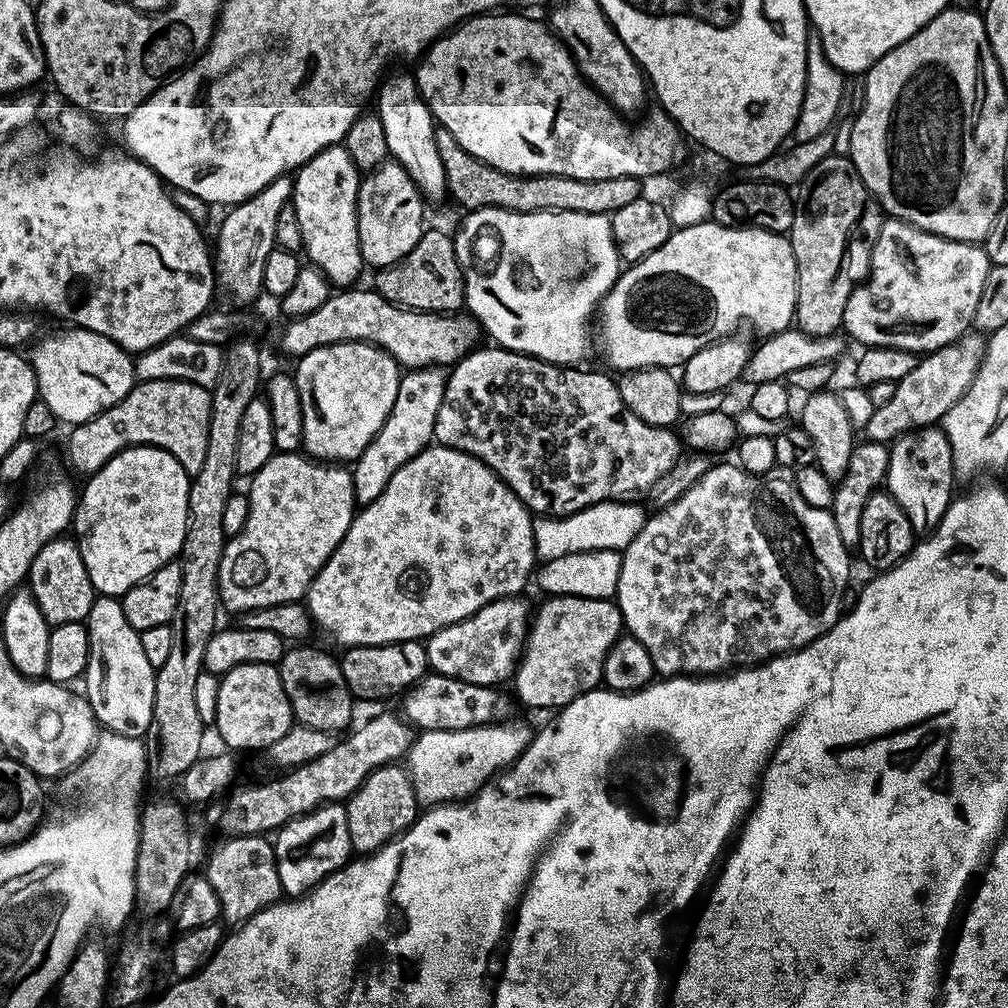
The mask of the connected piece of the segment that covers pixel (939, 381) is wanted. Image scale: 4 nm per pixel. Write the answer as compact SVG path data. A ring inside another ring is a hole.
M965 334L953 344L939 348L937 352L929 352L896 384L890 401L883 403L870 414L870 422L864 429L863 435L867 439L888 444L902 434L913 432L915 428L931 428L943 421L945 414L966 394L970 382L975 378L984 358L986 340L980 334Z

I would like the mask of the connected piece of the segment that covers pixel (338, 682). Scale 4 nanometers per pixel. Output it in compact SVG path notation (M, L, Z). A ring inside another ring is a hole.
M304 646L289 647L278 665L280 681L286 690L295 723L314 726L314 730L323 732L343 733L353 723L354 697L346 686L346 678L342 678L340 661L335 655L332 657L320 648L300 647Z

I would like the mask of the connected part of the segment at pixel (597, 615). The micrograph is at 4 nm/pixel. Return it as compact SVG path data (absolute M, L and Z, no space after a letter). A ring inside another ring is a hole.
M548 596L540 609L535 609L528 625L528 639L524 642L524 650L516 665L514 696L528 708L565 708L574 698L586 696L592 689L601 687L604 678L606 654L620 639L625 631L624 619L620 608L612 600L598 598L582 598L581 596Z

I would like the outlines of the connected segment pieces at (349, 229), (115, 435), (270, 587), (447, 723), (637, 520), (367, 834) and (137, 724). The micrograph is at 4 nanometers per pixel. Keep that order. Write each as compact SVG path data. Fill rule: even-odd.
M342 146L323 148L295 173L292 182L291 204L298 210L302 222L303 255L307 263L317 268L333 286L352 286L357 283L360 268L365 262L360 256L356 199L362 173L354 166L350 154Z
M142 380L136 382L128 394L121 401L118 401L116 405L110 406L102 414L95 416L93 420L87 420L81 424L75 425L71 429L72 432L68 436L68 445L65 446L64 452L68 455L68 464L76 472L81 472L81 477L87 478L92 475L93 472L97 472L100 467L106 462L110 462L110 458L114 458L114 454L118 454L122 450L127 448L161 448L166 450L170 454L174 454L174 458L178 458L180 465L185 468L190 474L195 474L198 470L202 470L202 462L206 462L206 444L208 442L208 435L210 434L210 402L212 401L212 394L209 389L198 386L194 382L189 380Z
M276 452L268 459L266 466L262 466L262 470L258 470L255 476L251 477L250 484L252 484L252 489L247 489L246 492L248 501L250 502L250 514L246 518L246 526L237 536L231 537L225 543L222 562L218 566L220 602L227 611L229 608L233 614L253 612L256 608L265 608L266 606L274 606L275 604L295 604L303 601L308 595L308 588L314 582L314 578L320 573L322 566L330 558L330 554L334 554L334 550L342 542L346 530L350 530L352 517L358 511L351 471L336 462L317 462L300 452Z
M426 674L417 684L403 693L402 716L413 729L420 732L453 732L467 728L483 728L485 724L499 724L513 715L511 695L503 696L501 689L487 684L471 684L458 678Z
M604 501L583 508L574 515L541 516L533 519L536 556L539 561L553 560L566 554L614 549L622 552L641 532L648 514L633 501Z
M397 762L376 768L358 786L344 804L346 826L350 826L350 842L356 854L376 852L406 831L418 815L416 791L412 776L403 763Z
M97 595L84 623L90 638L84 694L92 713L109 732L135 740L147 737L154 710L156 669L150 666L146 653L142 650L140 633L134 626L130 626L130 622L126 622L120 600L114 596Z

